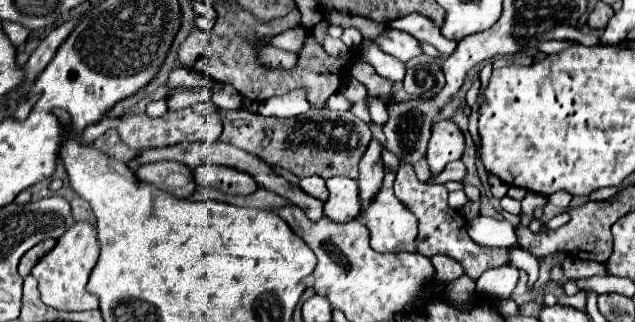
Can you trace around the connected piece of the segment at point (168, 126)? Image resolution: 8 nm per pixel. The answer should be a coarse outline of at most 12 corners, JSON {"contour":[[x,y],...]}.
{"contour":[[211,102],[161,118],[105,117],[81,135],[91,145],[111,128],[135,148],[217,142]]}

